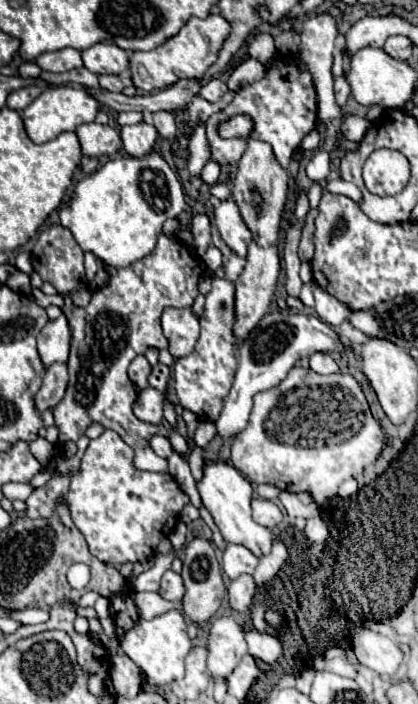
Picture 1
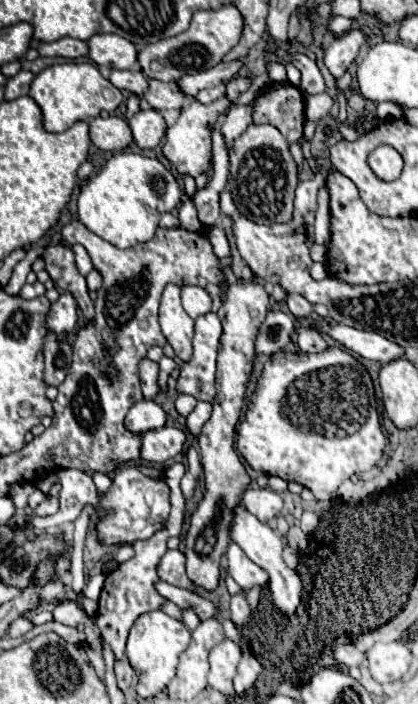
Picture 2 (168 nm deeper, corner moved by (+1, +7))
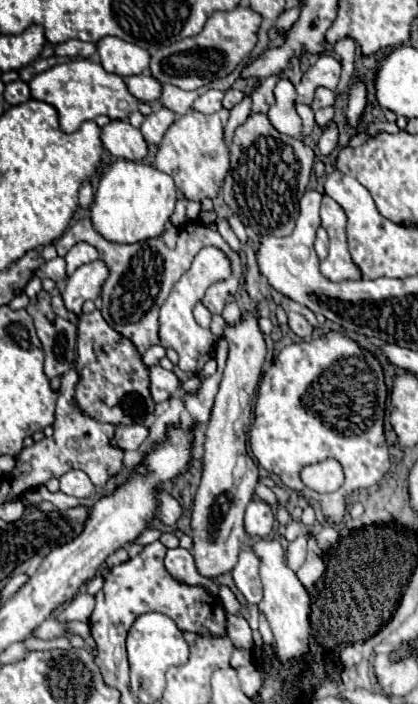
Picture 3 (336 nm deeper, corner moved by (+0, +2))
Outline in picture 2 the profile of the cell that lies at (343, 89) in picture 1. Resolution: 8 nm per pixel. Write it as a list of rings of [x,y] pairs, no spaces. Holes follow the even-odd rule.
[[[350,30],[348,34],[336,38],[326,50],[324,50],[324,64],[330,70],[332,76],[342,76],[348,66],[356,60],[362,44],[366,42],[366,34],[362,30]]]

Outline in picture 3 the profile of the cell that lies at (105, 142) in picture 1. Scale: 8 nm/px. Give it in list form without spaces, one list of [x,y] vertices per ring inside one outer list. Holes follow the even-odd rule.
[[[111,121],[101,129],[103,147],[127,161],[141,161],[147,155],[147,143],[139,129],[127,121]]]

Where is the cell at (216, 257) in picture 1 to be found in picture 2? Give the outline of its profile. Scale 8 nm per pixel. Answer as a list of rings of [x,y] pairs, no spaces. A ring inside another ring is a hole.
[[[220,222],[214,224],[214,226],[210,226],[208,232],[206,232],[206,236],[208,236],[208,240],[212,242],[212,248],[214,248],[214,252],[216,252],[218,258],[230,256],[230,246],[228,246],[228,240],[226,240],[224,230],[220,228]]]

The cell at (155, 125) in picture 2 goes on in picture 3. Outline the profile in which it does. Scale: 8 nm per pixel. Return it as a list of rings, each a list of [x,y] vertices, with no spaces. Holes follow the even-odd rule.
[[[161,107],[159,111],[155,111],[149,117],[145,117],[145,121],[141,125],[141,133],[143,133],[145,141],[149,145],[159,145],[163,135],[165,135],[165,131],[169,129],[169,125],[173,121],[175,121],[175,113],[165,109],[165,107]]]

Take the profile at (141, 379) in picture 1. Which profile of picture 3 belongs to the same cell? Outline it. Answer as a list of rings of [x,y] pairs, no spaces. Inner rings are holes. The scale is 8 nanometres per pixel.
[[[153,365],[149,367],[149,379],[151,379],[151,397],[155,403],[161,403],[161,401],[167,401],[173,391],[177,389],[179,385],[179,379],[175,377],[173,371],[165,371],[161,365]]]

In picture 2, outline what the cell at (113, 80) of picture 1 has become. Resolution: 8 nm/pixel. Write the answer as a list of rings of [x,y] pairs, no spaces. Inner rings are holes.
[[[112,70],[110,82],[126,92],[132,92],[136,96],[142,96],[148,90],[148,78],[144,72],[134,72],[134,70]]]

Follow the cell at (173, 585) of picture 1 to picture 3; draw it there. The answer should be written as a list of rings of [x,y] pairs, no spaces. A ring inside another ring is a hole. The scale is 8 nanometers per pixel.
[[[167,549],[165,555],[165,569],[169,571],[171,577],[175,577],[181,583],[193,585],[193,587],[203,587],[207,593],[213,593],[215,597],[219,595],[219,587],[215,585],[215,581],[205,579],[197,573],[195,563],[193,563],[193,555],[187,549]]]

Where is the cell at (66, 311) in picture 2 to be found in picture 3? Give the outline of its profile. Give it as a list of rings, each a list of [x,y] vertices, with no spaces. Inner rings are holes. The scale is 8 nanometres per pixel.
[[[93,261],[87,263],[83,267],[79,267],[69,279],[67,279],[67,287],[61,293],[65,307],[75,313],[77,317],[81,315],[83,303],[87,299],[97,299],[101,293],[101,285],[107,277],[107,267],[103,261]]]

